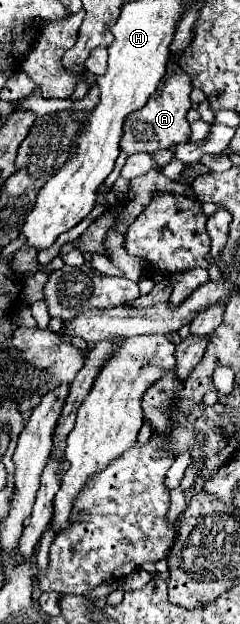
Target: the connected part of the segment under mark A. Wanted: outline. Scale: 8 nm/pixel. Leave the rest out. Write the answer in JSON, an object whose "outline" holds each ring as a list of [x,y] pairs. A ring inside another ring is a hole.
{"outline":[[[170,67],[170,71],[164,77],[164,83],[158,85],[156,93],[148,99],[148,105],[142,107],[140,111],[134,111],[128,115],[124,123],[124,137],[122,137],[122,151],[128,155],[134,153],[154,153],[158,149],[170,149],[180,143],[190,141],[190,123],[186,119],[186,113],[192,105],[190,101],[190,77],[178,67]]]}

